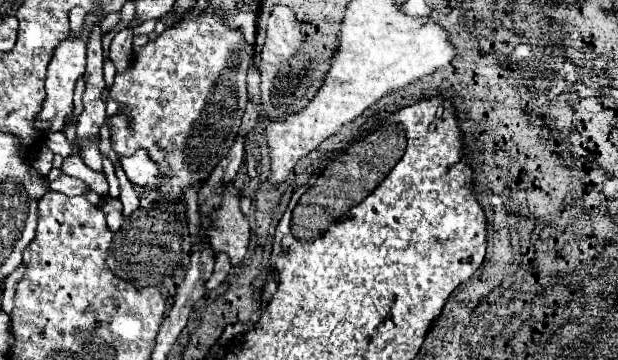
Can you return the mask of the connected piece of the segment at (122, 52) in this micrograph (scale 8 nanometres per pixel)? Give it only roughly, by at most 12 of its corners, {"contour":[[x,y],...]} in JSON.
{"contour":[[120,30],[110,44],[116,72],[132,64],[132,30]]}

